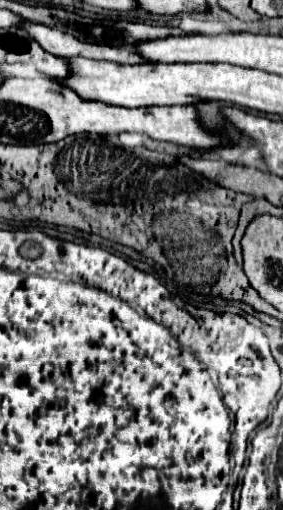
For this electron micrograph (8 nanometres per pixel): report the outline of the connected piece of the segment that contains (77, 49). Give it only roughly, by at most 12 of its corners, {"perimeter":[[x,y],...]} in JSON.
{"perimeter":[[22,22],[54,56],[82,56],[120,64],[144,62],[128,48],[82,42],[44,24]]}

